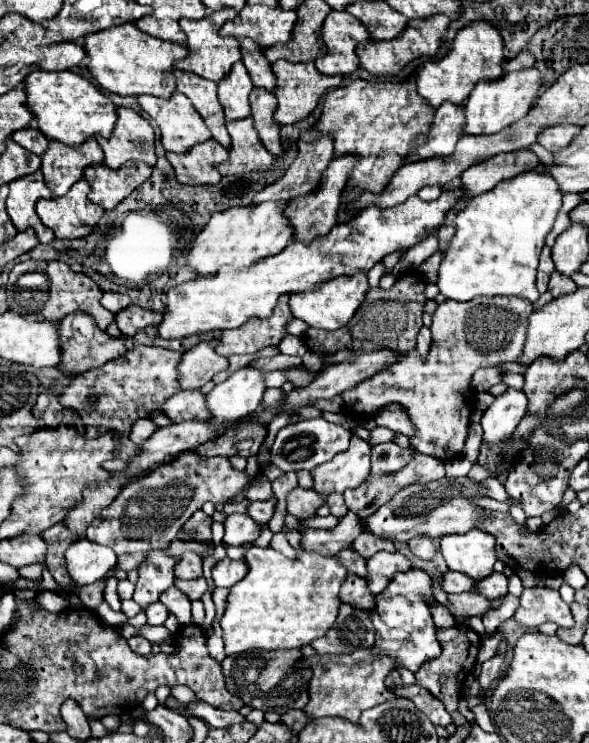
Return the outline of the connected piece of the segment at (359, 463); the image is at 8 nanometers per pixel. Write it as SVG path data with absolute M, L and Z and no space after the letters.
M352 437L350 447L344 453L338 453L330 463L322 463L318 465L318 469L312 469L314 491L318 491L320 495L354 489L362 485L368 475L370 445L360 437Z

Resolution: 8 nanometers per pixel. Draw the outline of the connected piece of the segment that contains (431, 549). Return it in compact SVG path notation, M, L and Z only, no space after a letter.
M416 537L416 539L408 541L408 547L416 557L430 561L434 557L434 553L438 551L438 541L430 539L430 537Z

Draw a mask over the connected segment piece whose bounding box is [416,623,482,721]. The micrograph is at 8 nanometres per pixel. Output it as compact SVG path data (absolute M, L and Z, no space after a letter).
M460 623L460 625L454 625L454 627L448 627L448 629L442 629L438 627L438 641L442 645L442 655L438 659L432 659L428 663L424 663L418 673L416 673L416 683L422 685L424 689L428 689L434 697L438 697L446 711L452 715L454 721L460 721L460 711L458 711L458 701L460 701L460 693L462 693L462 683L466 679L466 675L470 673L470 665L476 663L476 655L480 651L480 635L470 629L468 625Z

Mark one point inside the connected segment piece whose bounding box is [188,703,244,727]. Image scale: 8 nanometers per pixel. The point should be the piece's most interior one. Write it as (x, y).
(216, 718)

